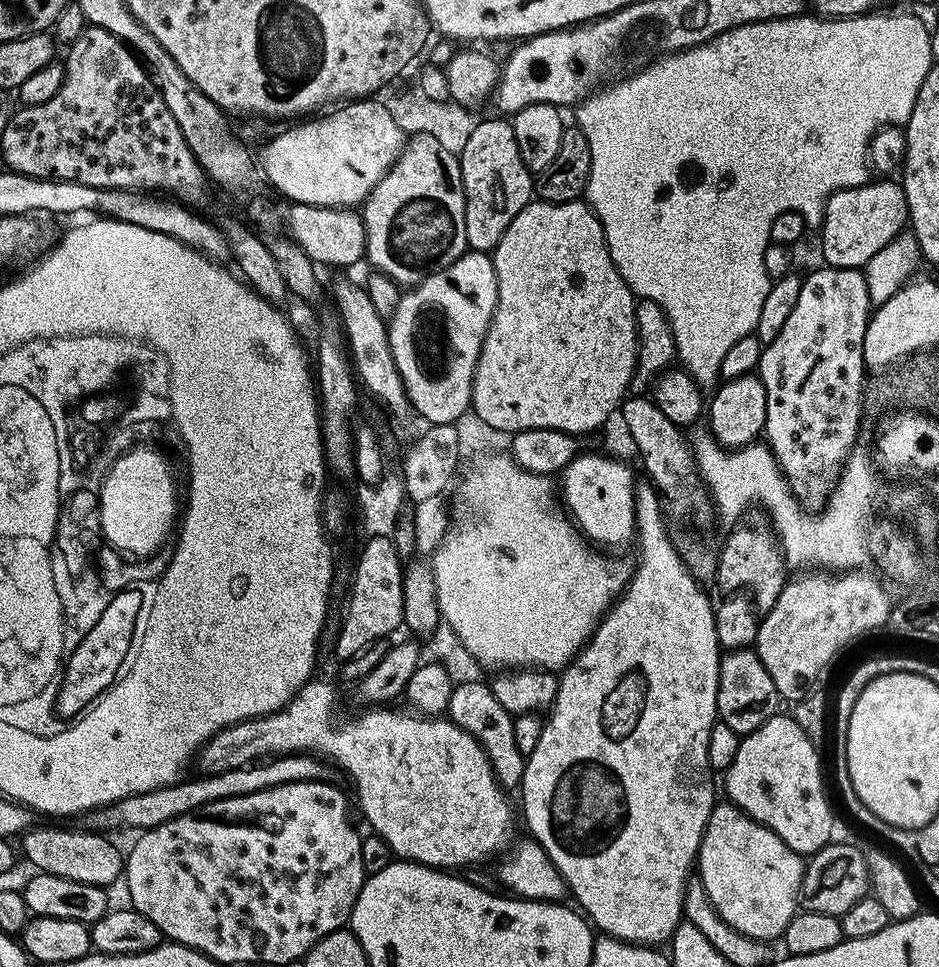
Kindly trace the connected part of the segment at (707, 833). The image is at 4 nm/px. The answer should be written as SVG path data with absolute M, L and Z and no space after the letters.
M720 802L704 827L698 875L714 910L734 930L755 940L773 942L783 937L786 926L796 917L805 863L805 857L790 850L778 834L751 820L735 804Z

